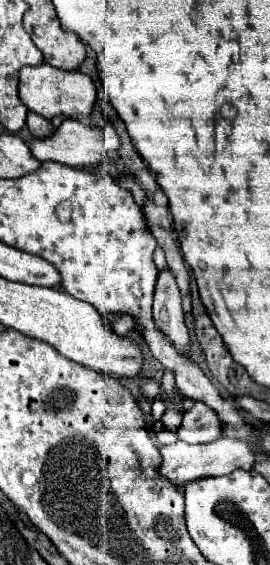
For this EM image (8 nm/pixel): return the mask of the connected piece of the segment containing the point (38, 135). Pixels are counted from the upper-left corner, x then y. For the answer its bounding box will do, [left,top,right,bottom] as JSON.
[26,111,54,139]

